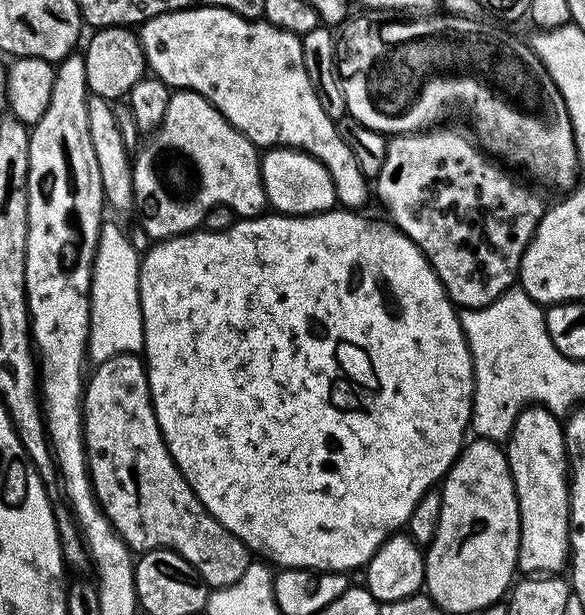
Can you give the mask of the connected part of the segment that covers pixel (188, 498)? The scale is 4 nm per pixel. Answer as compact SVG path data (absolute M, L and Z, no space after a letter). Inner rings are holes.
M123 352L109 360L99 361L93 368L96 369L93 372L91 369L84 385L84 446L88 450L88 470L92 478L92 488L96 491L96 500L100 503L100 508L106 514L106 518L112 524L114 531L122 537L124 543L132 549L133 553L143 554L153 552L155 548L168 548L182 558L186 558L186 562L190 562L190 566L194 566L194 570L198 570L198 574L208 583L209 589L225 588L238 582L238 578L242 578L242 574L246 574L248 569L250 563L249 550L241 540L234 538L234 534L230 534L230 530L226 530L226 526L222 526L211 516L206 510L206 506L202 506L202 502L198 502L194 490L190 490L186 478L172 461L172 455L162 438L162 430L158 426L158 418L154 414L152 395L148 385L148 370L144 366L143 359L137 353Z

